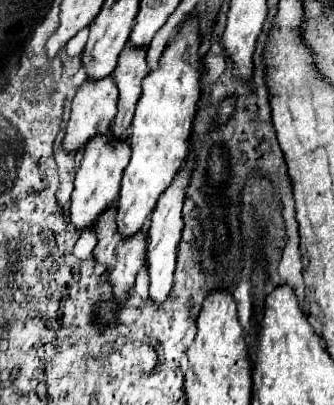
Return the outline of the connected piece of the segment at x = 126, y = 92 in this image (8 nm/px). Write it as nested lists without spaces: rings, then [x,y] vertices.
[[[127,44],[113,72],[115,84],[119,88],[119,112],[111,126],[111,134],[115,140],[129,138],[129,126],[135,114],[137,100],[141,96],[141,82],[147,74],[149,74],[149,68],[145,62],[145,50],[137,50]]]

